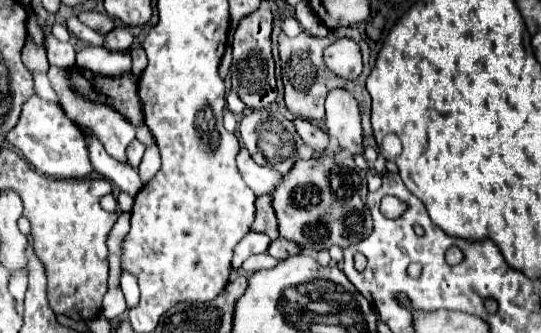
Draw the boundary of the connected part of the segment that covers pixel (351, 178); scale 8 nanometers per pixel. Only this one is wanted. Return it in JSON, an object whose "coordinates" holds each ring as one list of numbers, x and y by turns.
{"coordinates":[[322,155,322,157,312,157,308,161,298,161,288,175,282,177,280,185,272,191,272,207,276,211,278,219,278,233,282,239,294,241,300,245,300,249,330,249,332,245,338,247,348,247,352,243,362,241,372,233,372,215,368,213,364,197,368,195,366,189,366,171,356,167,352,157,344,155]]}

